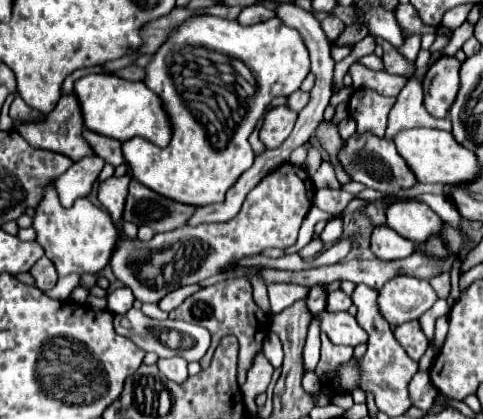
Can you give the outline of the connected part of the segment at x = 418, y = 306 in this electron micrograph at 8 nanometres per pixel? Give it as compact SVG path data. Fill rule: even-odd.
M394 277L378 291L376 303L380 315L396 327L418 319L436 301L436 293L428 281L416 277Z

